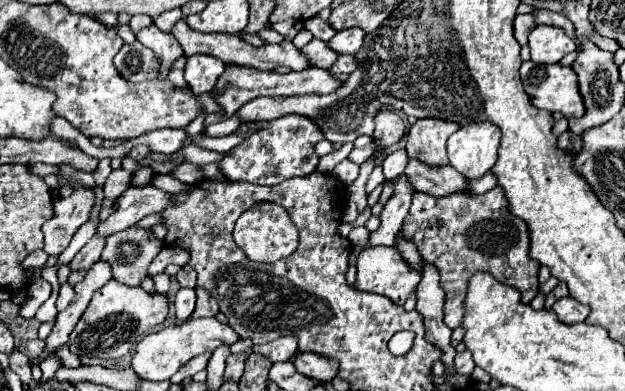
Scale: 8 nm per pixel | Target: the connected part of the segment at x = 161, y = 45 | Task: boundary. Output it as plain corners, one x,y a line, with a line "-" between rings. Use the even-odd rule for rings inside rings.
154,24
142,28
138,34
136,34
136,40
140,44
144,44
146,48
154,50
160,58
162,58
162,70
160,70
160,76
158,78
166,78
166,74
170,72
170,66
174,64
174,60
178,56
182,56
182,48
178,44
178,40
170,34
170,32
162,32
158,30

